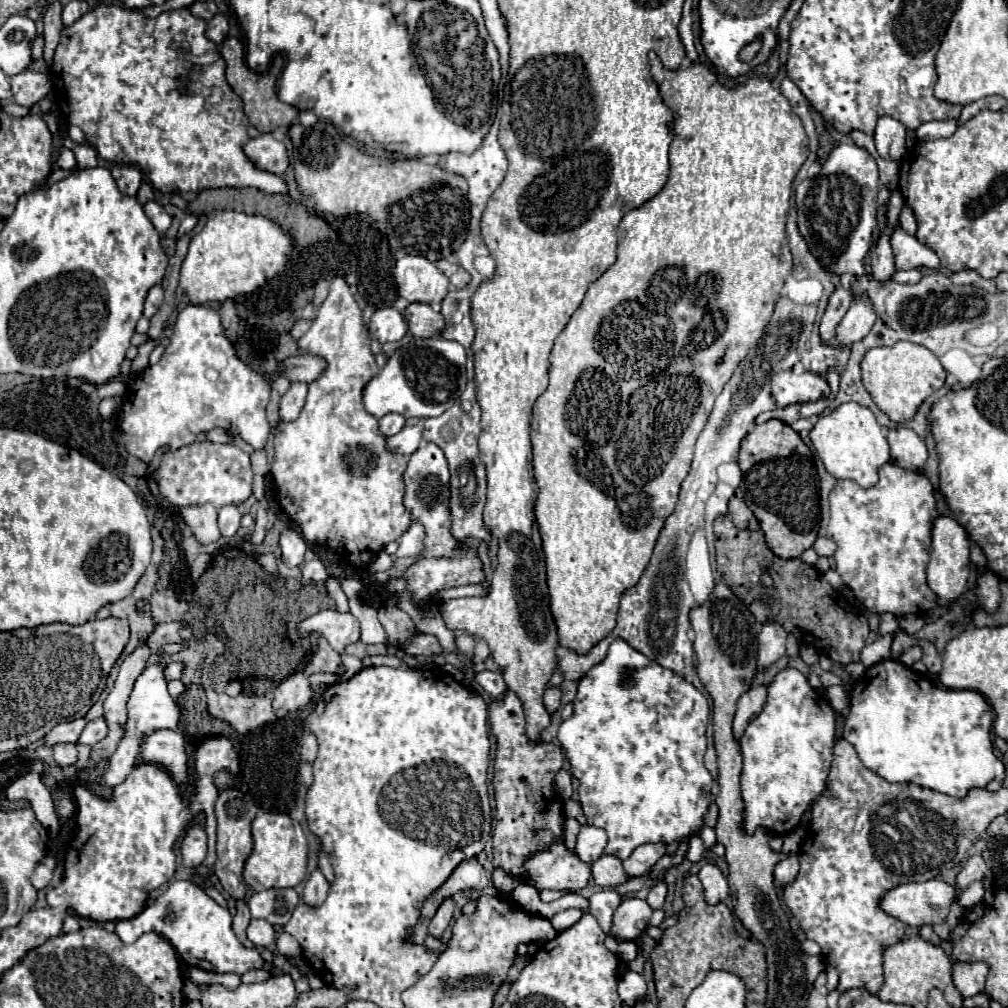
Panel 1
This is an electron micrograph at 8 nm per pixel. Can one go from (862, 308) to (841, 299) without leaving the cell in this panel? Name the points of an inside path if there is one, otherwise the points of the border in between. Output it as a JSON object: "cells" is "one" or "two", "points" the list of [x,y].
{"cells":"two","points":[[834,342],[836,328],[853,304],[855,296]]}

